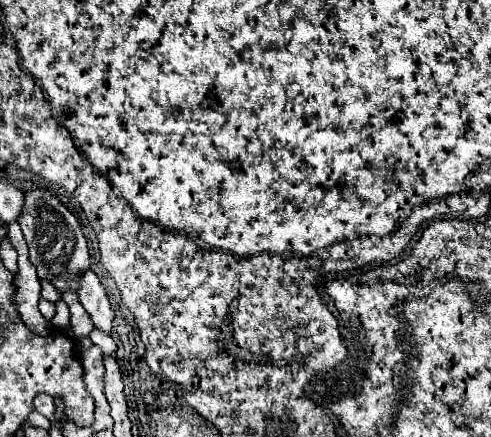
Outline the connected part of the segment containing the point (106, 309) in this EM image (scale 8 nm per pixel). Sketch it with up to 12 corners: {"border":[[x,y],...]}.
{"border":[[92,271],[82,275],[78,299],[94,327],[110,333],[114,311]]}

